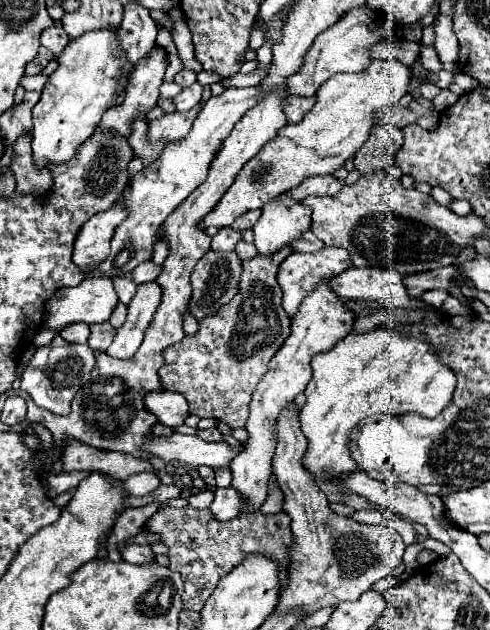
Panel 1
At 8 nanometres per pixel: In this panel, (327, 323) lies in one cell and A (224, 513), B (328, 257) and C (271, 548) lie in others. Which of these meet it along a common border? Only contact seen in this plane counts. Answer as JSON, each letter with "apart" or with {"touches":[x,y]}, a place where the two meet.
{"A":{"touches":[240,497]},"B":{"touches":[308,294]},"C":{"touches":[249,512]}}

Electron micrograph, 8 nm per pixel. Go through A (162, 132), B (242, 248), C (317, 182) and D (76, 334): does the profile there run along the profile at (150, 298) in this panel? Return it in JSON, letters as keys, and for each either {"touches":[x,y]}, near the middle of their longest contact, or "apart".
{"A":"apart","B":"apart","C":"apart","D":"apart"}

